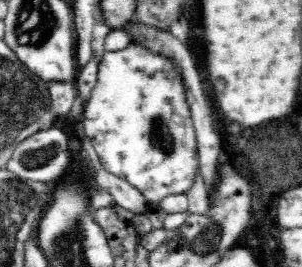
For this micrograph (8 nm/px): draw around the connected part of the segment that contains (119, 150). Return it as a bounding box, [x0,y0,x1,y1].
[80,43,199,204]

